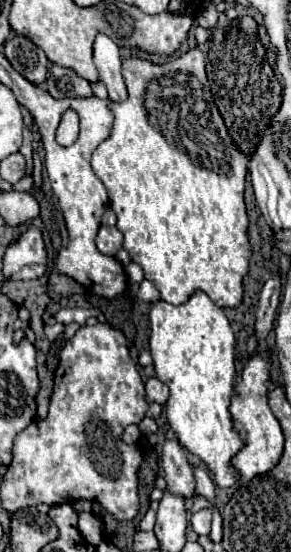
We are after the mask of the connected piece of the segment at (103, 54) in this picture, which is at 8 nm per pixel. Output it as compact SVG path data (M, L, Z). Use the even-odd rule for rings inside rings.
M104 33L96 35L94 41L94 63L100 73L100 81L104 81L108 89L108 97L112 101L124 101L126 99L126 85L124 77L120 73L120 47Z

